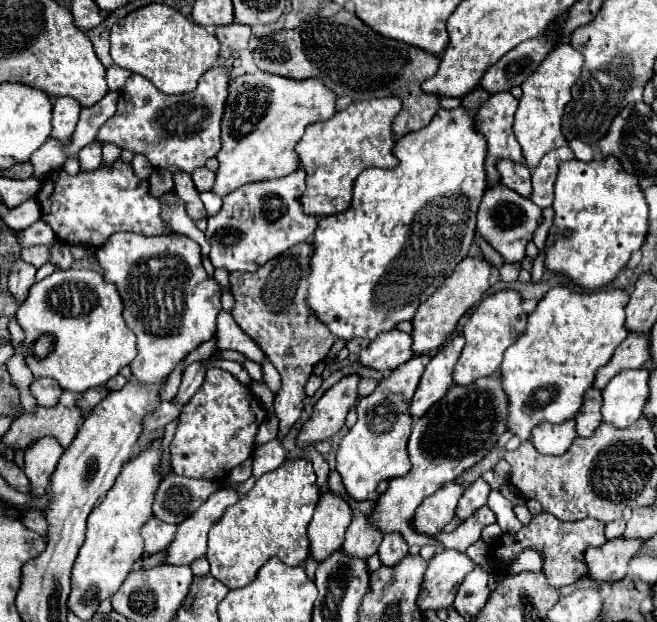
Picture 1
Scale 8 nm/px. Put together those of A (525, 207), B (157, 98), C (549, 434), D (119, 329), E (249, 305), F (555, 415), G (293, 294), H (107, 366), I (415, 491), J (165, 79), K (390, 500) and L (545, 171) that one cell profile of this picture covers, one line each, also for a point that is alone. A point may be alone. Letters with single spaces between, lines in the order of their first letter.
A
B
C
D H
E G
F
I K
J
L

